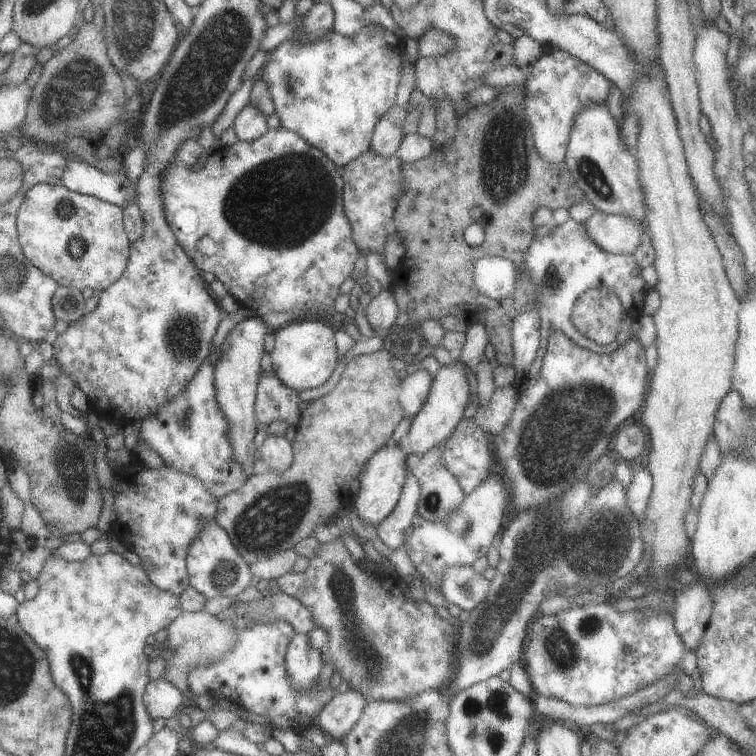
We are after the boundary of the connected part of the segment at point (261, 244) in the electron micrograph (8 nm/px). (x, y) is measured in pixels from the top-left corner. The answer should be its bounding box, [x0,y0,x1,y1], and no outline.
[160,126,358,317]

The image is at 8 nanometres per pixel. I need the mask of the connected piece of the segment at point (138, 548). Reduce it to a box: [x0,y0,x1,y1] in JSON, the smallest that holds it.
[109,458,218,595]

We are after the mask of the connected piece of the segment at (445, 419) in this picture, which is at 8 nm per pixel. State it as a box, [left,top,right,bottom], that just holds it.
[407,365,469,458]

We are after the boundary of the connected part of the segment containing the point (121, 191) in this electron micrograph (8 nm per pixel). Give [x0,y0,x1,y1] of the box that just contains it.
[59,160,134,208]

